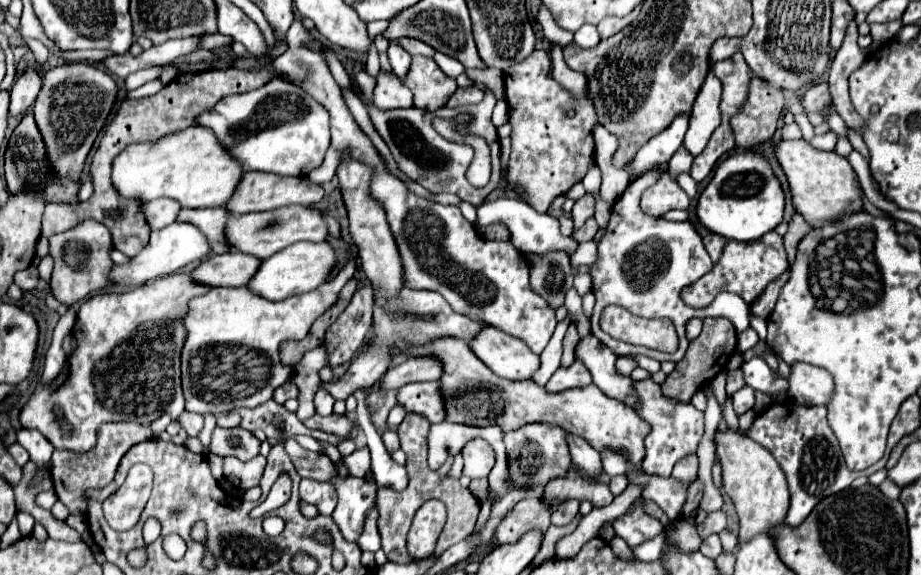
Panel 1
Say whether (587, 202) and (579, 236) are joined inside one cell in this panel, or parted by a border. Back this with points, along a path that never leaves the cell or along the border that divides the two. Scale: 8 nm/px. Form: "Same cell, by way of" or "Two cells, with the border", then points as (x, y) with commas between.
Two cells, with the border (574, 229), (581, 228), (588, 219), (594, 217)

